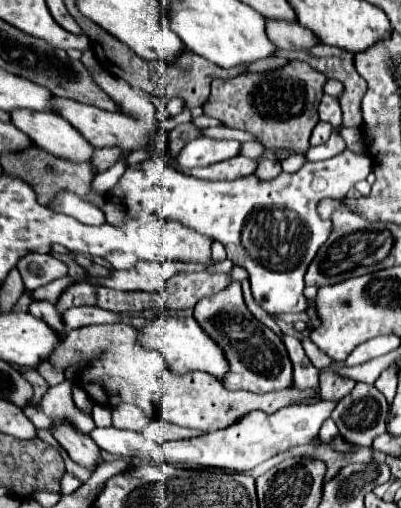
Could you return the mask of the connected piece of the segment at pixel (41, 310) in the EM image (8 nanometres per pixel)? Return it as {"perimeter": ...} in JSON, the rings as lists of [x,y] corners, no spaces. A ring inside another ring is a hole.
{"perimeter":[[[33,302],[29,306],[29,314],[33,314],[39,320],[51,324],[51,328],[55,328],[55,332],[61,332],[59,336],[65,336],[65,326],[63,326],[63,322],[61,322],[61,318],[59,318],[53,304],[49,304],[49,302]]]}

